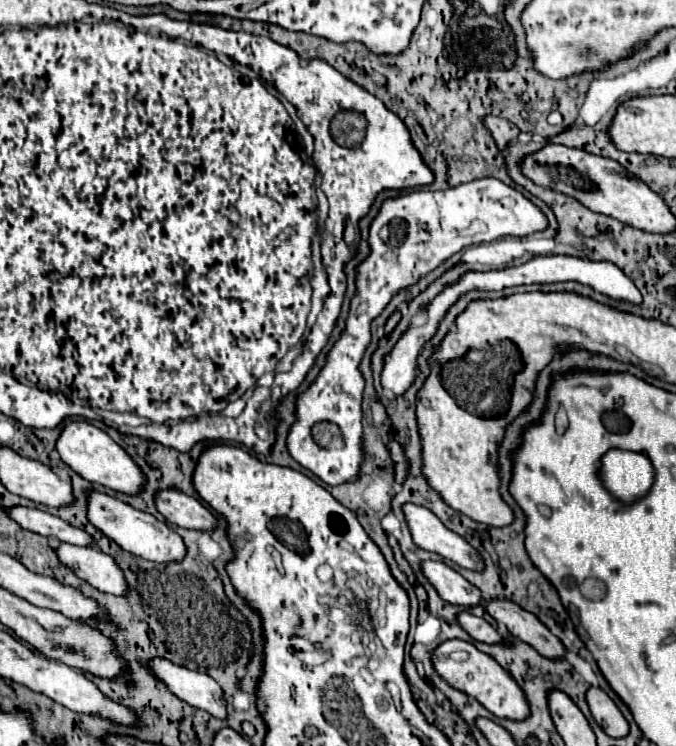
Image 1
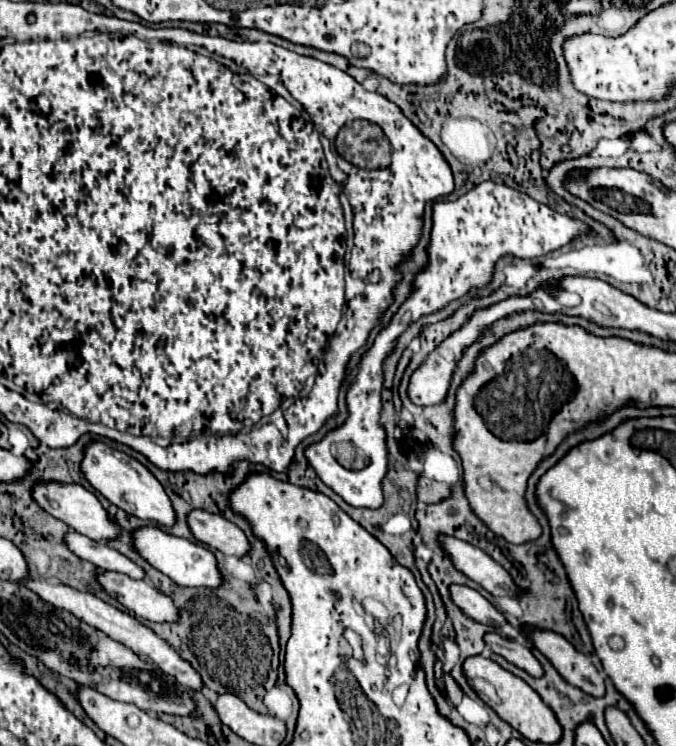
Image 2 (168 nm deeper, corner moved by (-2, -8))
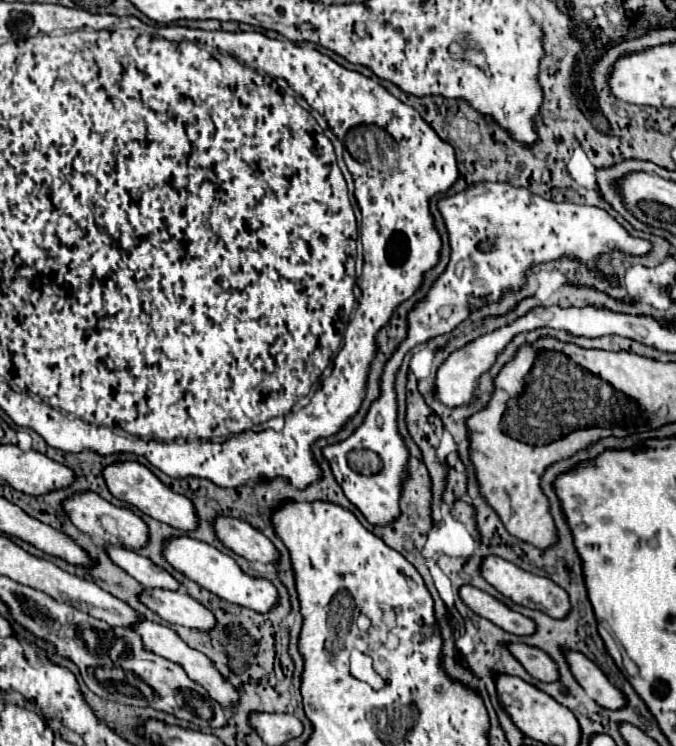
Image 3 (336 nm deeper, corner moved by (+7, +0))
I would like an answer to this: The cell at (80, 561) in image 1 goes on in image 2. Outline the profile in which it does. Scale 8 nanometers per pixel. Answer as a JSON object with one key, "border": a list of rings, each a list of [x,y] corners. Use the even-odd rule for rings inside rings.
{"border":[[[97,571],[97,583],[117,599],[125,609],[149,621],[177,621],[177,609],[173,601],[159,593],[153,583],[145,579],[131,579],[129,575],[117,571]]]}

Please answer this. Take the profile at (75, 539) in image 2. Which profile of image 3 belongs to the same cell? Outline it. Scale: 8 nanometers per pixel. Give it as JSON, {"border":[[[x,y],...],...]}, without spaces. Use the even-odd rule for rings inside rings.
{"border":[[[106,545],[106,551],[110,555],[110,559],[122,567],[126,573],[130,573],[136,581],[140,581],[146,589],[170,589],[176,591],[180,585],[178,581],[162,567],[154,565],[150,559],[134,553],[132,549],[126,547],[116,547],[116,545]]]}

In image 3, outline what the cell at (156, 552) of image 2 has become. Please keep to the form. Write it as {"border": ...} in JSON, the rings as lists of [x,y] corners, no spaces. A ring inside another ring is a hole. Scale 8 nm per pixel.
{"border":[[[186,535],[184,537],[174,537],[172,541],[166,543],[164,557],[168,559],[168,563],[174,569],[178,569],[188,579],[196,581],[198,585],[202,585],[204,589],[212,591],[214,595],[218,595],[220,599],[224,599],[228,603],[236,603],[236,605],[254,609],[258,613],[268,613],[278,603],[278,589],[272,585],[272,581],[262,579],[262,577],[246,575],[230,555],[218,551],[216,547],[212,547],[208,543],[202,543],[198,539],[186,537]]]}

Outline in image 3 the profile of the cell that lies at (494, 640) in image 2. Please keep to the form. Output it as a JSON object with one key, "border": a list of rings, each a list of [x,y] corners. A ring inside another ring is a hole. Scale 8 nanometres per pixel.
{"border":[[[516,643],[516,645],[510,645],[510,653],[524,665],[524,669],[534,679],[544,681],[544,683],[554,683],[554,681],[560,679],[558,665],[544,651],[538,651],[536,647]]]}

